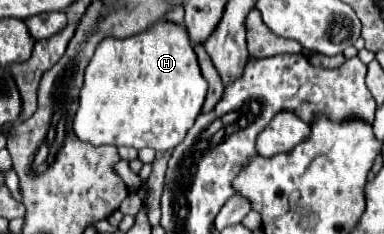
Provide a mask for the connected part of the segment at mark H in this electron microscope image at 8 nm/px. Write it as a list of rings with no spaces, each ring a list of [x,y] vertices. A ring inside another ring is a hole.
[[[159,20],[149,30],[131,38],[105,38],[91,62],[85,68],[85,80],[79,96],[79,110],[73,120],[73,132],[79,140],[91,142],[93,146],[129,146],[135,150],[171,150],[175,148],[193,126],[197,114],[203,108],[207,94],[207,82],[201,76],[197,56],[187,38],[187,32],[171,22]]]

